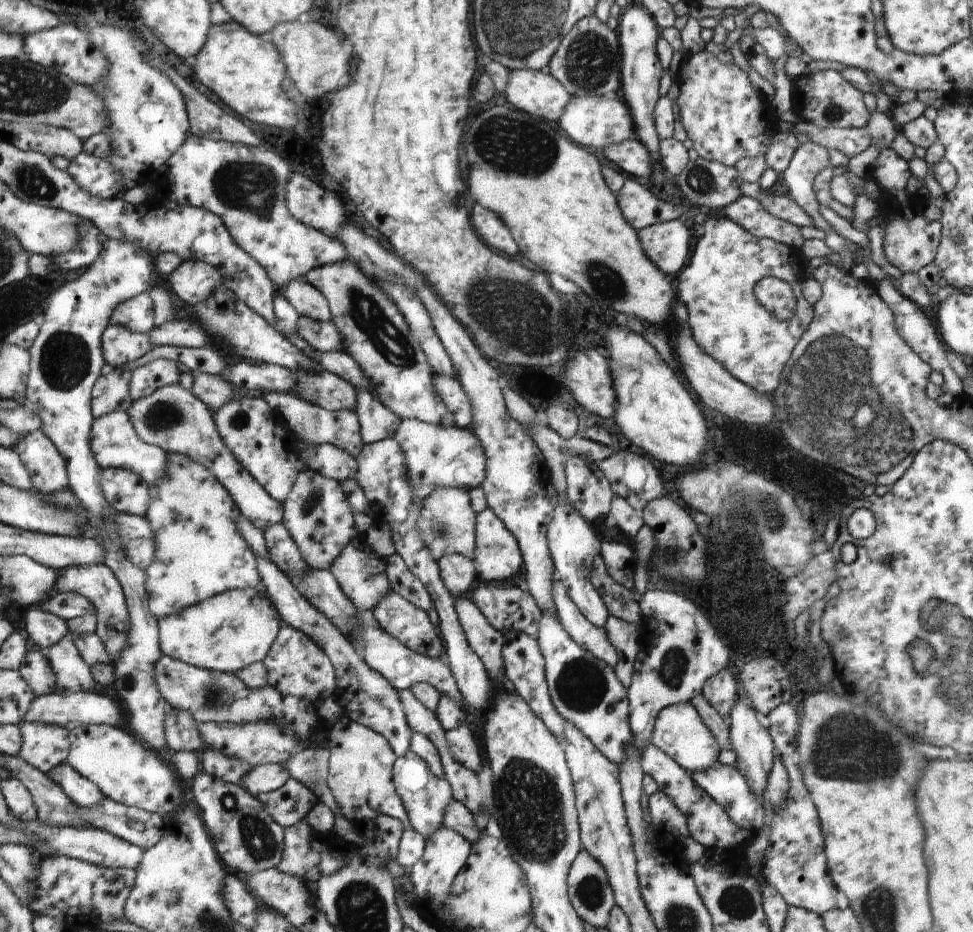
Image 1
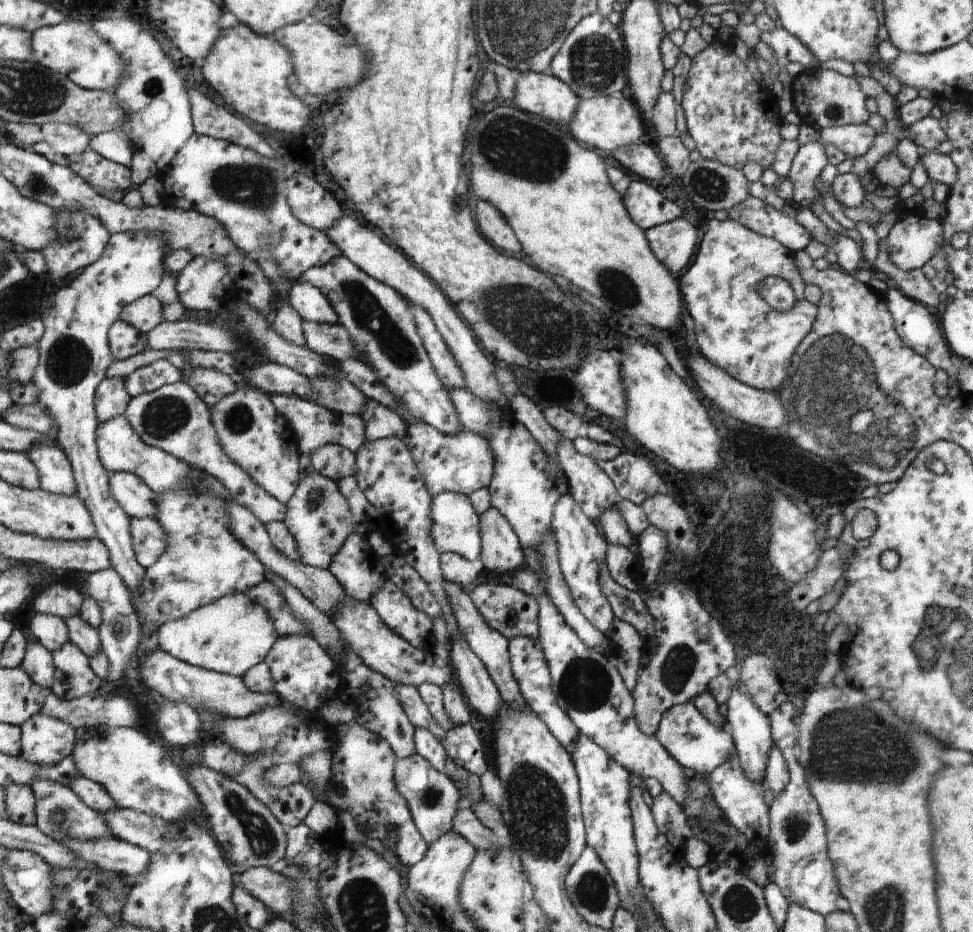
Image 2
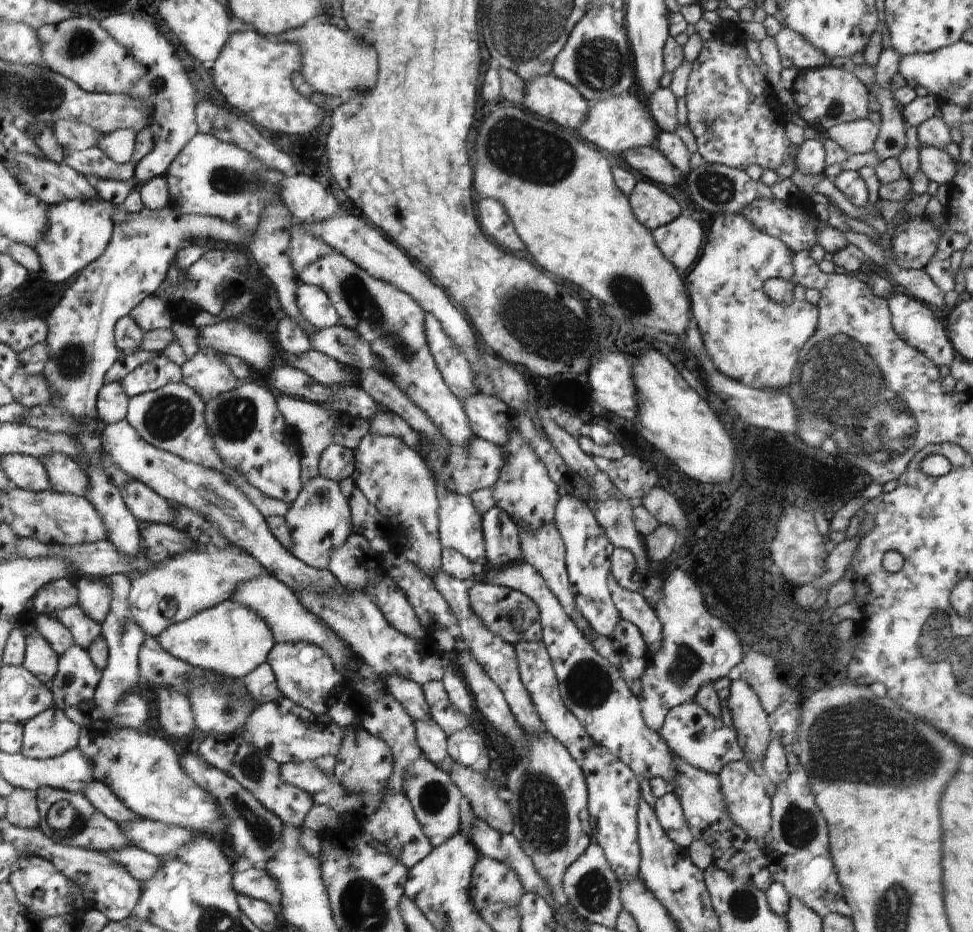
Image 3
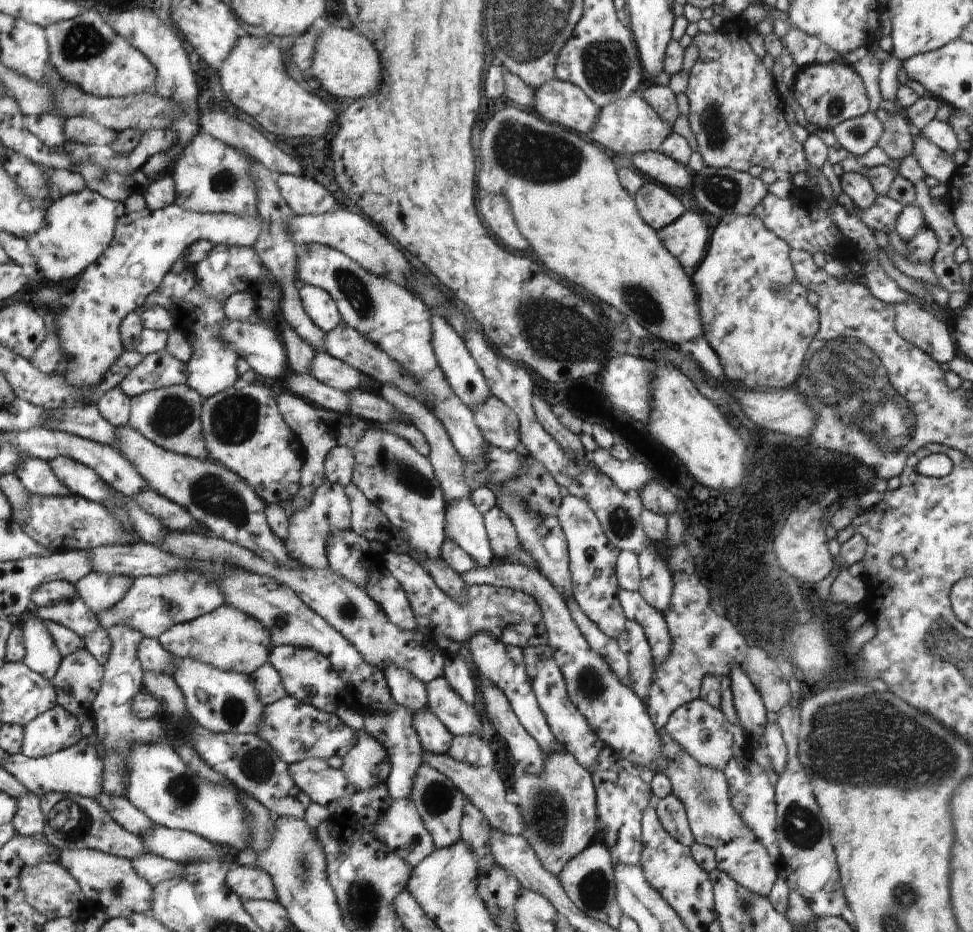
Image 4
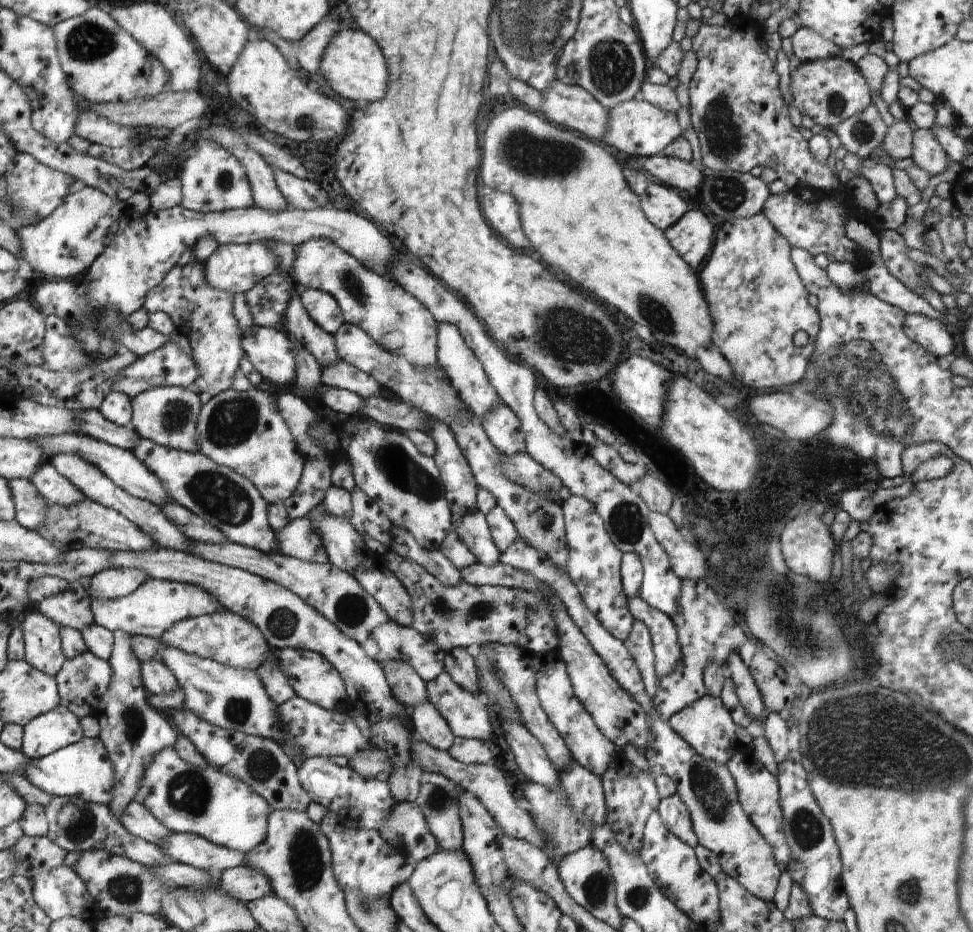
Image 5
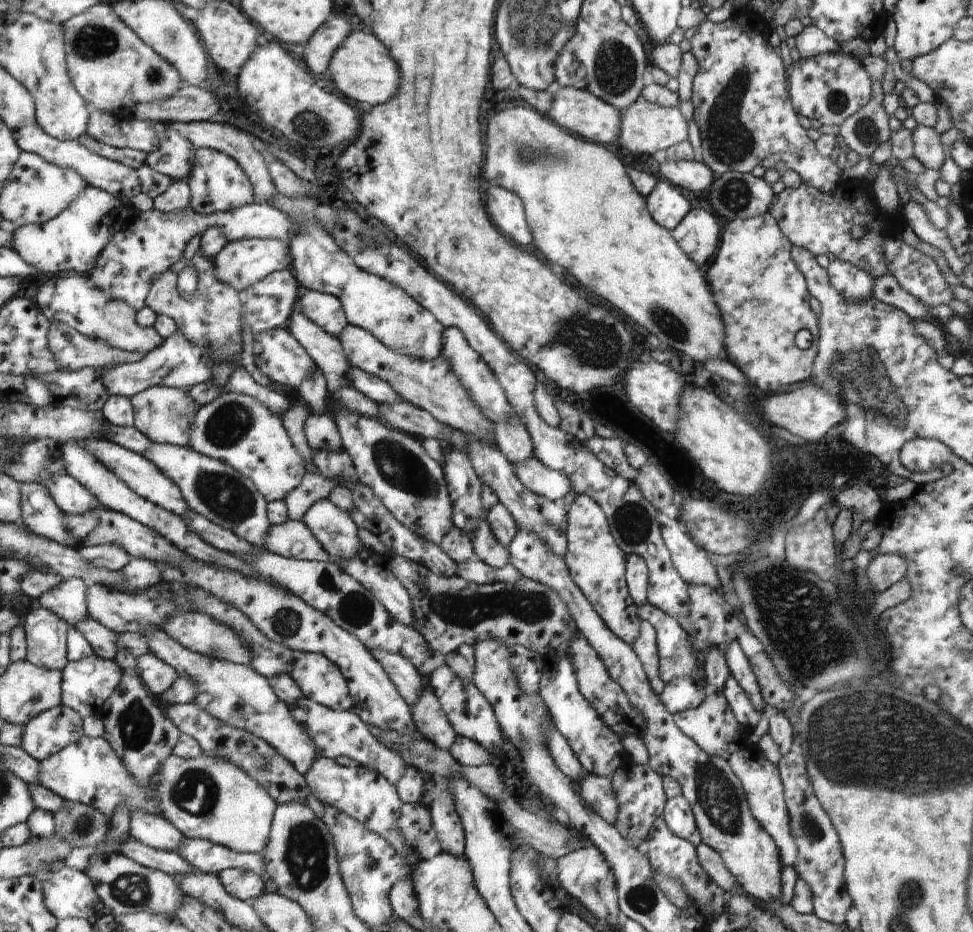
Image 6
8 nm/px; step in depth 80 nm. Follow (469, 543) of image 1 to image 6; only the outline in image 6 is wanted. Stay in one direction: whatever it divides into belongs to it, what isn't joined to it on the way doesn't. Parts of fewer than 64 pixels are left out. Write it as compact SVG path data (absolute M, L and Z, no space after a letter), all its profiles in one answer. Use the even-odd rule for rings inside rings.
M484 519L476 530L469 534L475 558L482 560L492 568L504 568L510 562L510 550L508 546L502 546L489 529L488 522Z

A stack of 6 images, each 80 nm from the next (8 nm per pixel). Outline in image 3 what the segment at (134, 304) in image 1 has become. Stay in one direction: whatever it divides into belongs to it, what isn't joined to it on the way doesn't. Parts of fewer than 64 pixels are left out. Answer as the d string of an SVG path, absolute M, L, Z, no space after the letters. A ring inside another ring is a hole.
M156 295L144 298L128 316L132 317L144 332L170 328L173 322L165 302Z

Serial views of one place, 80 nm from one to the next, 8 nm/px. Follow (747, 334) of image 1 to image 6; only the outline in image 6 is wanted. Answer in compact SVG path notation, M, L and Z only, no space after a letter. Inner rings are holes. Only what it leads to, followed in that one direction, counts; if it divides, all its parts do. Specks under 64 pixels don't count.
M770 212L745 220L736 218L730 224L726 224L718 252L710 262L710 270L708 266L704 269L704 274L712 286L712 296L724 318L724 348L727 360L740 368L742 373L746 374L746 378L762 392L781 392L808 381L812 376L812 366L818 350L819 321L810 308L811 295L806 280L791 258L791 246ZM803 329L809 330L812 334L812 344L806 350L798 348L795 344L796 334Z

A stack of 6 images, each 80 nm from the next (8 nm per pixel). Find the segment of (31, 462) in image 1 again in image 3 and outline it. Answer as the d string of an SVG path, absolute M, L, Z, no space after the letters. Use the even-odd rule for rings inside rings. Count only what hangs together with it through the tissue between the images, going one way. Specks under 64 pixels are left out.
M56 452L52 456L39 458L39 460L48 472L52 491L82 497L88 494L88 474L70 456L64 456L64 454Z

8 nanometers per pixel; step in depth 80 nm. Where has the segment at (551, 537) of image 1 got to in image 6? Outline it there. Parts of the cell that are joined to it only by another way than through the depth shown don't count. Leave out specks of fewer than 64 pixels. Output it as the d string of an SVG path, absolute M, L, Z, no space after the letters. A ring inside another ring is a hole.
M579 495L569 505L567 514L567 548L565 564L572 581L578 586L583 596L592 604L596 614L602 618L605 626L620 640L632 646L640 636L642 618L638 615L638 606L628 593L626 583L627 555L616 545L610 534L608 520L604 510L594 498Z

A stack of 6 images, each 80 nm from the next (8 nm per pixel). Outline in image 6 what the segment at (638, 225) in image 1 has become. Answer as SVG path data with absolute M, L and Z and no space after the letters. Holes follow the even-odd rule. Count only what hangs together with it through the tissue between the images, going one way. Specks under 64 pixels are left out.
M658 178L658 184L646 197L646 206L654 222L668 231L674 230L692 210L690 202L682 196L680 189L661 178Z

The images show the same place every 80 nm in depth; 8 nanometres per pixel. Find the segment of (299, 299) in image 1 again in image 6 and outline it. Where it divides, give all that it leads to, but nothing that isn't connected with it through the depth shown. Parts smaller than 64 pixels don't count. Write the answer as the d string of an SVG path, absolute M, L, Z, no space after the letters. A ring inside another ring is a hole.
M304 289L303 292L300 312L324 332L334 337L340 336L349 325L343 303L334 295L311 289Z

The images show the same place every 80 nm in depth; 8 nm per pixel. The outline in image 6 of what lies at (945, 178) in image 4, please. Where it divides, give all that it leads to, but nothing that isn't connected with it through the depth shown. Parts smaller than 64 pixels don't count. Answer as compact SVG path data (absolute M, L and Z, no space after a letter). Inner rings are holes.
M918 124L911 132L914 142L914 157L918 159L926 169L941 170L946 160L941 136L934 127L926 127Z

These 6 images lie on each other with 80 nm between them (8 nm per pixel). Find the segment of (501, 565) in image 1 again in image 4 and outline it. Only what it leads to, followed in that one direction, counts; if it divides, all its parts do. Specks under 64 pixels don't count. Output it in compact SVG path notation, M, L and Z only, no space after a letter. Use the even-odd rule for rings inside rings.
M496 504L483 514L483 521L494 558L508 560L519 545L519 538L510 517Z

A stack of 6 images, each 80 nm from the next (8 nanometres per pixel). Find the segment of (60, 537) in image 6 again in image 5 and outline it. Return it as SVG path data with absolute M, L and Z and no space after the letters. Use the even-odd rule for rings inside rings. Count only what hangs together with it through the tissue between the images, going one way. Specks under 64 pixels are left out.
M11 479L8 486L12 490L12 498L16 504L15 521L30 531L44 528L44 516L48 510L47 501L38 494L32 482L26 479Z

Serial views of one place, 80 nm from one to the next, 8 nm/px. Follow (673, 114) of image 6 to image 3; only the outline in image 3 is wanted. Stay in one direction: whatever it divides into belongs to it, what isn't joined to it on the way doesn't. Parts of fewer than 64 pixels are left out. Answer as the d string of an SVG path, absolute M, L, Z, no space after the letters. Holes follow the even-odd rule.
M626 92L591 104L586 120L580 124L576 135L584 142L590 142L590 145L594 144L594 147L598 146L610 154L621 154L630 148L652 147L658 141L658 130L661 130L660 126L654 122L647 104Z

